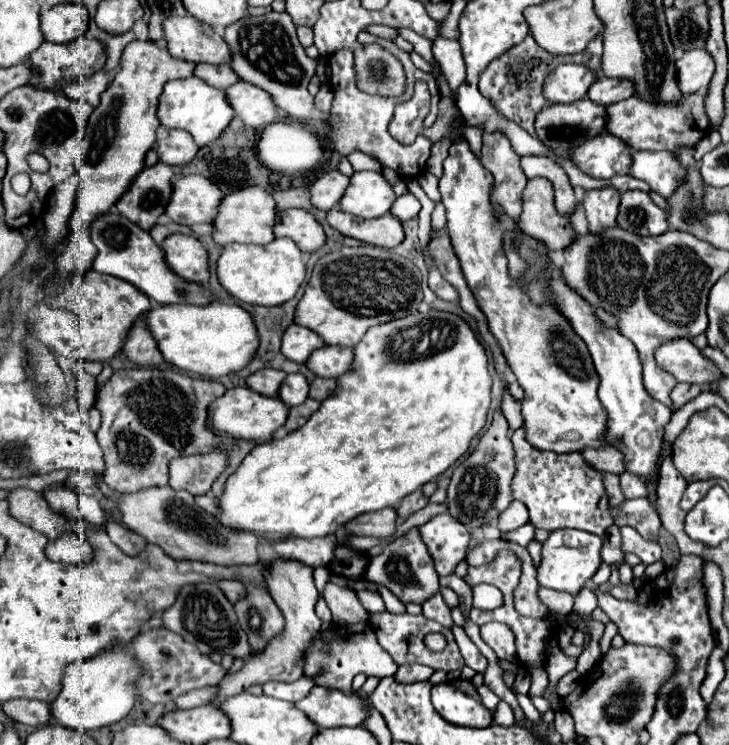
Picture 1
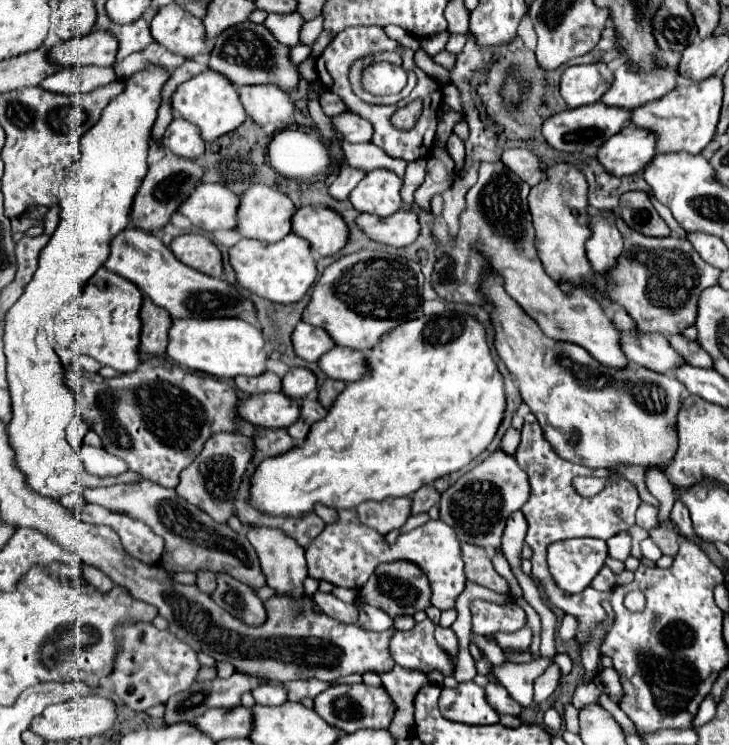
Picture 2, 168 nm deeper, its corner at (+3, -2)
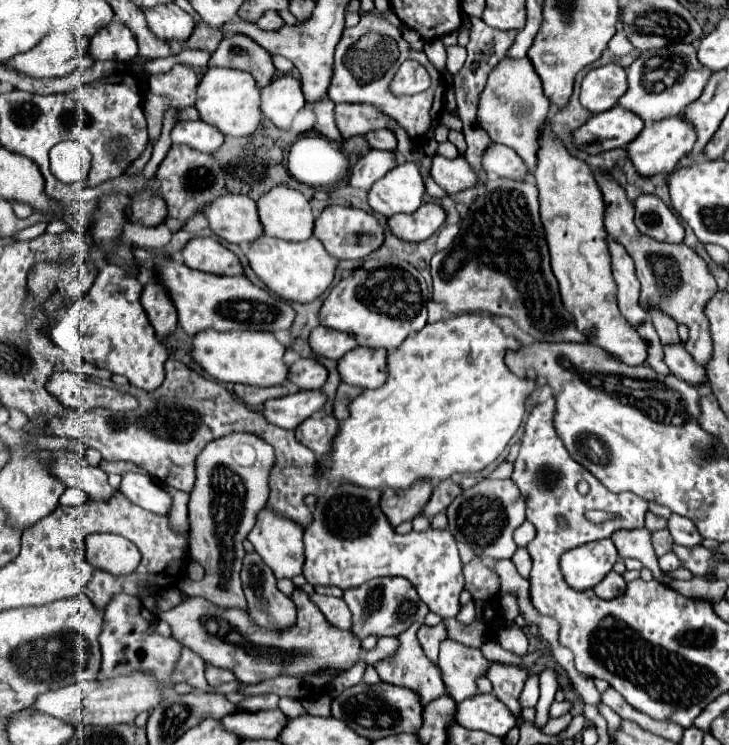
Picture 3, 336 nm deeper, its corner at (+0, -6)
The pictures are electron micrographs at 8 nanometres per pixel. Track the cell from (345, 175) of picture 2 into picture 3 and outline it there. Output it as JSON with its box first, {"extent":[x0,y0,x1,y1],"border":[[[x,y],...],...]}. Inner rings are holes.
{"extent":[349,150,395,190],"border":[[[371,150],[367,156],[359,158],[359,162],[351,168],[349,176],[349,186],[357,190],[369,190],[371,184],[379,178],[383,178],[393,166],[395,166],[395,156],[393,152],[383,152],[383,150]]]}

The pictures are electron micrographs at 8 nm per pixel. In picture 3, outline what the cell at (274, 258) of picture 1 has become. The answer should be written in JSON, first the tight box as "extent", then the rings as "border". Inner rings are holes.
{"extent":[245,236,337,302],"border":[[[261,236],[251,242],[245,256],[253,272],[267,288],[279,298],[291,302],[311,302],[321,296],[333,282],[337,266],[337,260],[327,254],[317,238],[309,238],[303,242],[283,242],[279,238]]]}

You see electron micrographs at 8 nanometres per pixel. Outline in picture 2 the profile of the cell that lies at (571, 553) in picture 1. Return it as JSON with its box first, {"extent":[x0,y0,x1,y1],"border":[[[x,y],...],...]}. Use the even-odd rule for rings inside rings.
{"extent":[548,538,608,594],"border":[[[574,538],[548,546],[548,566],[560,590],[576,594],[590,586],[608,558],[604,540]]]}

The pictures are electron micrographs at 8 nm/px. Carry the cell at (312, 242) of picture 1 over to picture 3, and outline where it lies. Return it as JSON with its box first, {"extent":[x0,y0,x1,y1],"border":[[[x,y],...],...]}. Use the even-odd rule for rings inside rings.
{"extent":[313,206,383,260],"border":[[[327,206],[317,218],[315,218],[315,228],[313,236],[321,240],[325,250],[337,258],[349,258],[349,260],[359,260],[365,258],[369,252],[379,248],[383,244],[383,228],[381,224],[367,212],[359,208],[347,208],[347,206]]]}

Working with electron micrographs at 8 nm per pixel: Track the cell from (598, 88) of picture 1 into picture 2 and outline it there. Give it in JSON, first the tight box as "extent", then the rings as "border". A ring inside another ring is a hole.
{"extent":[602,64,678,110],"border":[[[628,64],[620,66],[614,74],[614,82],[608,88],[608,94],[602,96],[606,106],[636,110],[642,104],[656,102],[676,88],[678,64],[666,64],[664,70],[628,70]]]}

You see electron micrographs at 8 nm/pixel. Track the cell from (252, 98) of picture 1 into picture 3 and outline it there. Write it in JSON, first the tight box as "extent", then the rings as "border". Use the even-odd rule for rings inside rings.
{"extent":[261,76,303,128],"border":[[[277,76],[261,90],[261,112],[277,128],[289,128],[303,104],[301,82],[293,76]]]}

